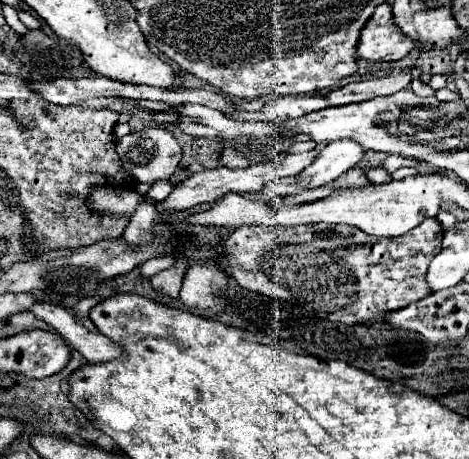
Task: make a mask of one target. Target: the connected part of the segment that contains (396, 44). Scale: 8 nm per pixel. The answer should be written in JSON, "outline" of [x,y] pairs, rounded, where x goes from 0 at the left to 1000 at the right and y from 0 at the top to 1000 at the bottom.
{"outline":[[[829,7],[800,20],[783,59],[770,68],[761,120],[778,133],[851,133],[889,102],[889,89],[859,76],[838,46]]]}

